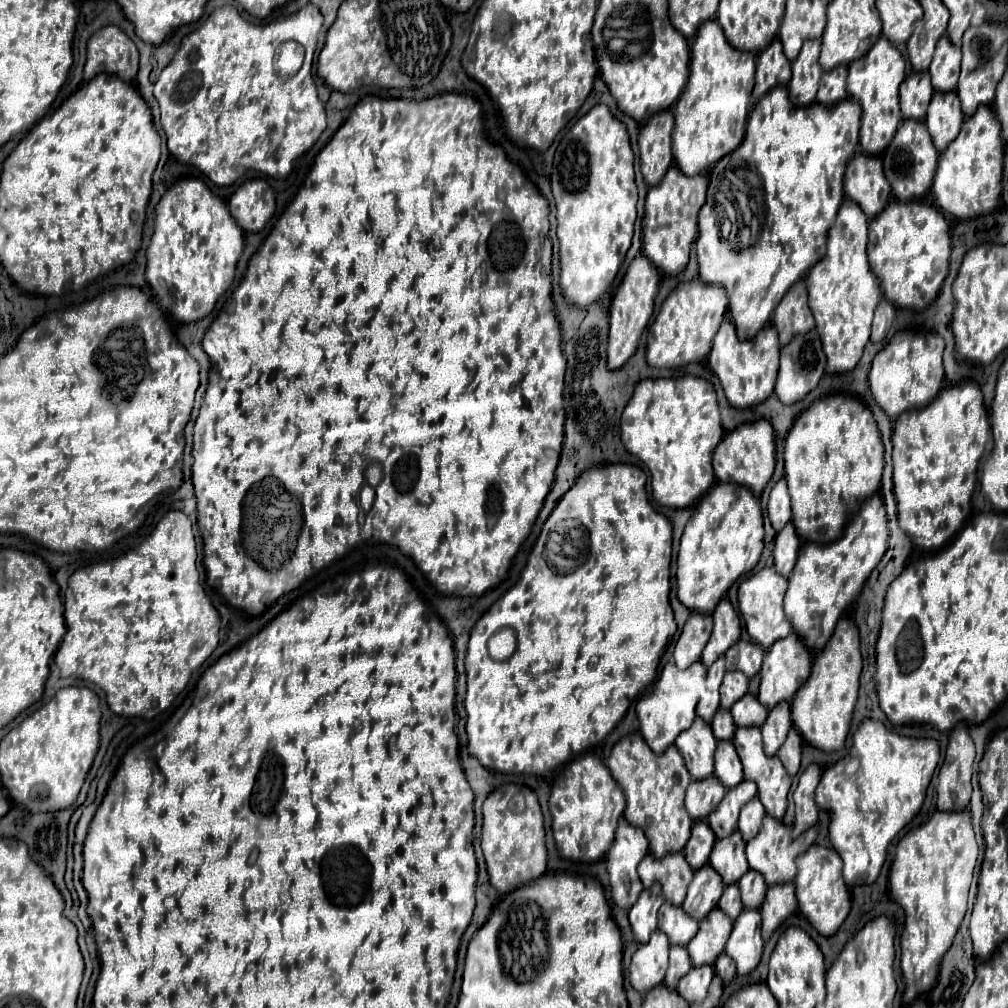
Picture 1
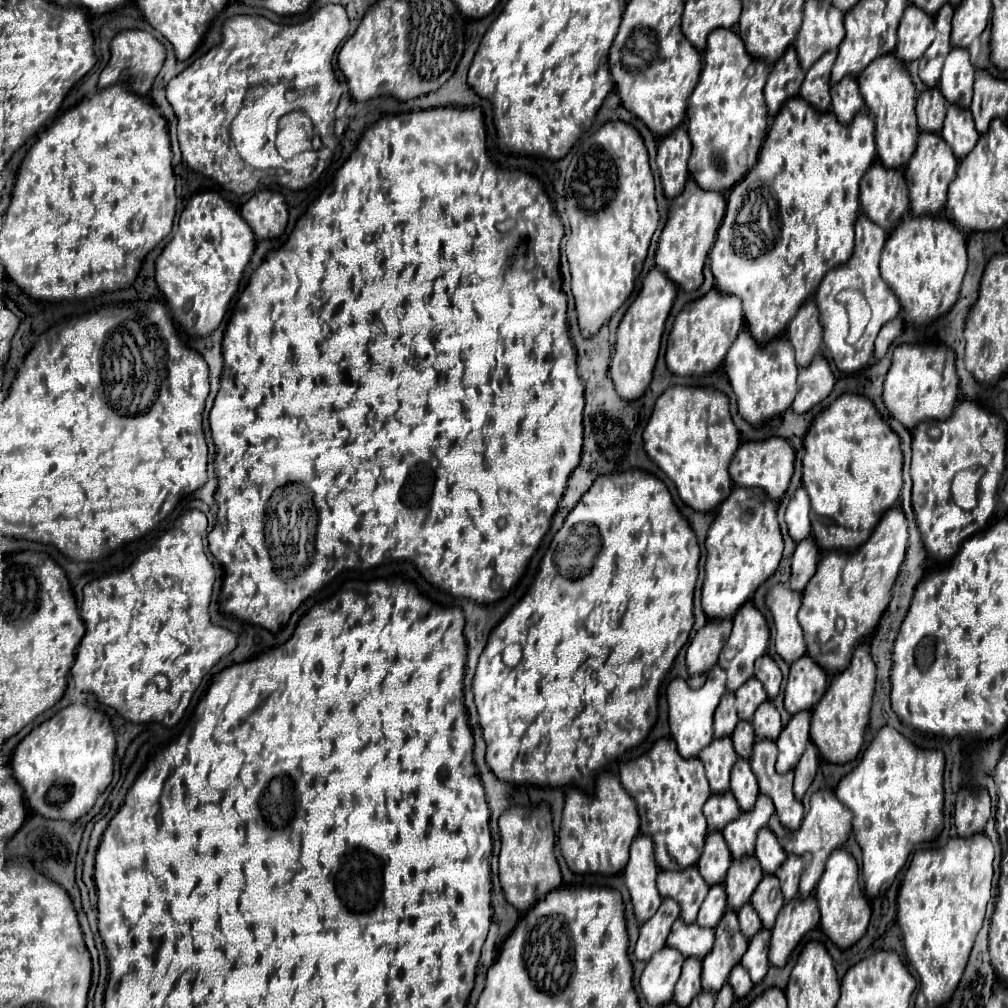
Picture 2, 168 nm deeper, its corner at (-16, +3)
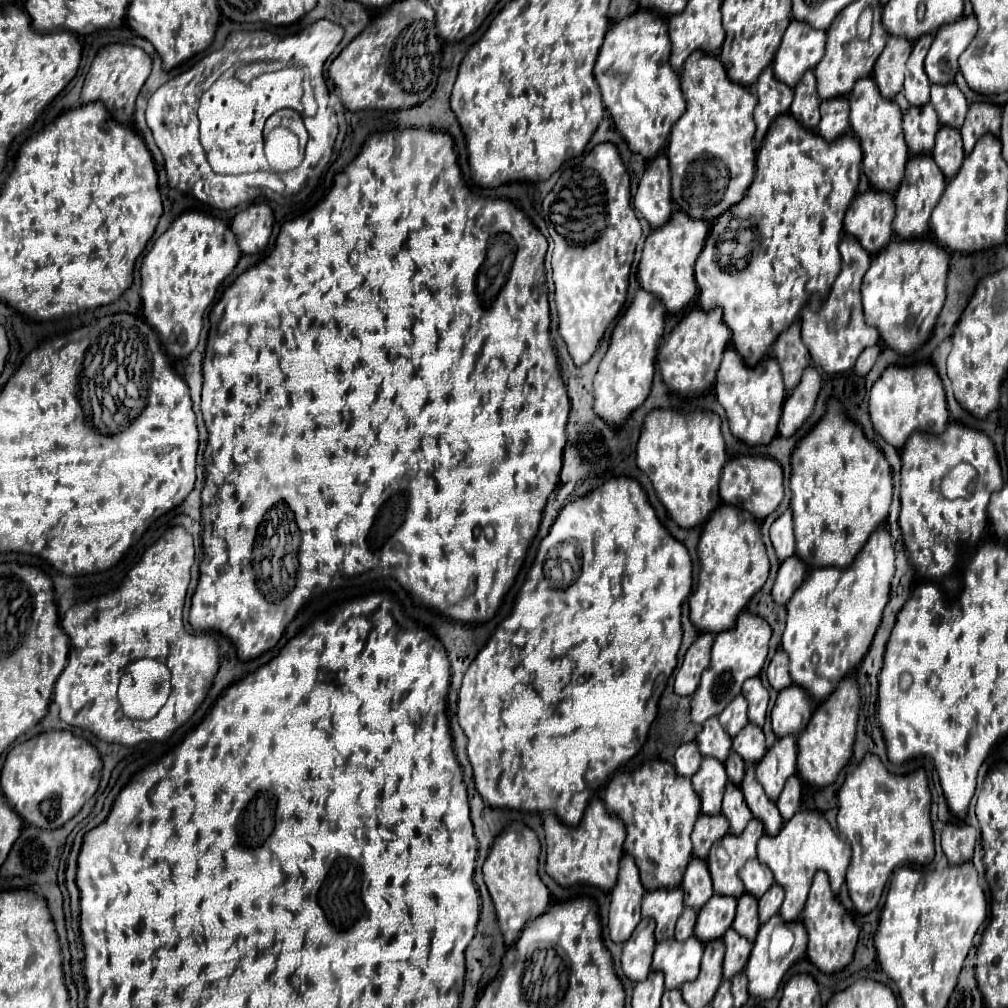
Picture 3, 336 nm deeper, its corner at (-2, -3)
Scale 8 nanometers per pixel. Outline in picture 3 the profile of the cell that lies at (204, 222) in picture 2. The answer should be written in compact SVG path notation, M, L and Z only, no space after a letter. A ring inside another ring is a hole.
M202 212L180 214L170 224L170 228L154 242L150 252L144 256L142 268L140 268L140 274L142 274L142 288L140 288L142 312L144 312L146 322L160 334L162 346L166 348L166 352L170 356L186 358L198 346L202 324L204 324L204 312L212 304L222 280L234 270L240 256L242 256L242 252L238 250L236 238L234 238L232 230L228 228L228 224L222 222L220 218L212 218L212 216L202 214Z

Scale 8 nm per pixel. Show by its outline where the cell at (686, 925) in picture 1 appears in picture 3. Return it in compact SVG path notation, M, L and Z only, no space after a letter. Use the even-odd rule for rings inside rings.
M690 936L688 940L666 940L658 942L654 948L652 970L664 972L666 988L680 988L684 982L690 982L700 972L704 944L698 938Z

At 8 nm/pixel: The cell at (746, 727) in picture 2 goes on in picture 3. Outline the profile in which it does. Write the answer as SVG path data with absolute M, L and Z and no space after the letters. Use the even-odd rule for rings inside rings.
M730 750L730 758L726 758L726 772L728 772L730 782L738 786L742 782L744 770L746 770L746 762L738 754L734 754L734 750Z

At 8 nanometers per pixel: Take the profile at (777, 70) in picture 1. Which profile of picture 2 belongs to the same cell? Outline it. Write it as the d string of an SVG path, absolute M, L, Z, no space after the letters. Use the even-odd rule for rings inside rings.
M790 46L784 52L784 56L772 66L764 86L764 96L770 116L776 116L786 100L798 96L802 80L804 80L804 70L800 68L798 56Z

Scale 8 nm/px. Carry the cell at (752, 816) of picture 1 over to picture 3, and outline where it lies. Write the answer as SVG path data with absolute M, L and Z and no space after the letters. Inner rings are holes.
M756 858L746 862L746 866L740 870L740 878L744 882L744 888L748 894L754 894L754 896L762 896L770 884L774 882L772 874L770 874L770 868L762 862L758 862Z

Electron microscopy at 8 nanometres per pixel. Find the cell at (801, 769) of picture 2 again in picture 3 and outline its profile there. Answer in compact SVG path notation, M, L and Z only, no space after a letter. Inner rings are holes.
M792 774L786 780L786 786L784 786L780 798L776 800L778 810L780 810L780 814L782 814L784 820L790 820L794 816L794 812L798 810L798 806L800 806L800 794L802 794L802 780L800 780L798 774Z

